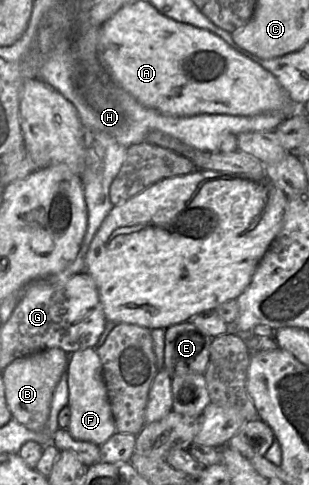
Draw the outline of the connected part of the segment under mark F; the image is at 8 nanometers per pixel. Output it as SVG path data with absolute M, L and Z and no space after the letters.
M87 348L70 354L67 385L70 422L66 429L77 440L101 446L116 433L116 426L107 397L101 360L95 348Z

